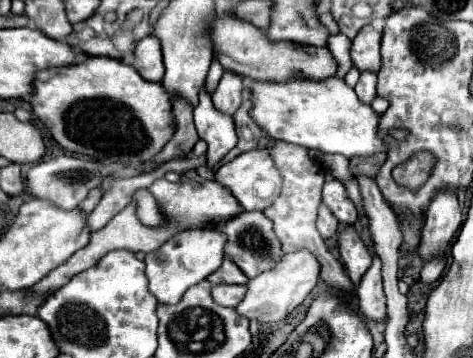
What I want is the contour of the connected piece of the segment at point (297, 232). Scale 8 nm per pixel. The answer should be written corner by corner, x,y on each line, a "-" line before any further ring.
276,140
276,144
268,152
270,152
274,164
280,168
282,192
274,200
274,204
264,210
264,214
266,214
266,218
272,220
274,232
280,238
284,252
306,248
320,262
320,276
324,278
326,284
332,284
334,288
340,288
340,290
352,290
352,282
346,276
340,260
336,260
328,252
322,236
316,230
318,204
322,204
322,186
324,186
324,166
322,166
322,162
310,158
308,148
298,148
294,144
282,144
280,140

